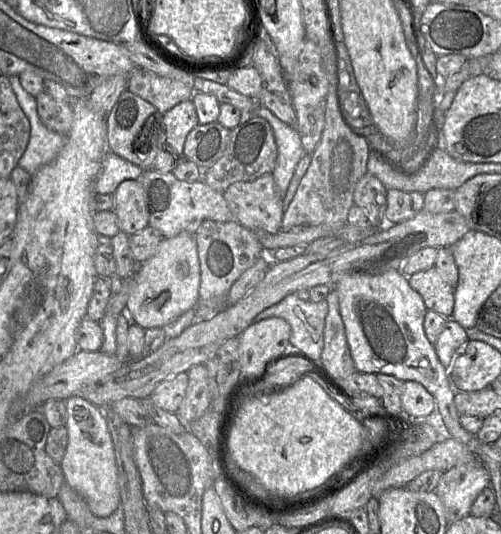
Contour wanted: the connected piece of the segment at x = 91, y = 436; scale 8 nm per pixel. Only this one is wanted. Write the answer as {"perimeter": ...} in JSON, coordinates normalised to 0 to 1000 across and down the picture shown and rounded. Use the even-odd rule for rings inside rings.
{"perimeter":[[[144,742],[130,755],[136,830],[120,869],[130,904],[168,933],[188,966],[216,968],[242,938],[228,835],[210,775],[202,764],[162,742]]]}

